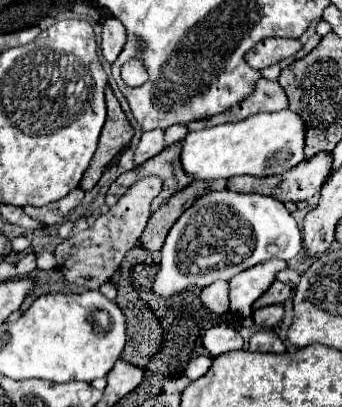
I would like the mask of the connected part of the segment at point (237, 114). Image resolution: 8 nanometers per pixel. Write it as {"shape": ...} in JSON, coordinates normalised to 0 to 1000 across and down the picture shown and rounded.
{"shape":[[[760,192],[743,226],[719,246],[708,246],[702,256],[667,265],[649,280],[620,285],[620,290],[556,300],[550,319],[573,324],[573,319],[614,314],[614,310],[632,310],[632,305],[690,300],[690,295],[725,290],[725,285],[754,280],[754,275],[813,275],[813,270],[830,270],[830,265],[842,265],[842,241],[836,241],[836,226],[819,216],[819,206]]]}

